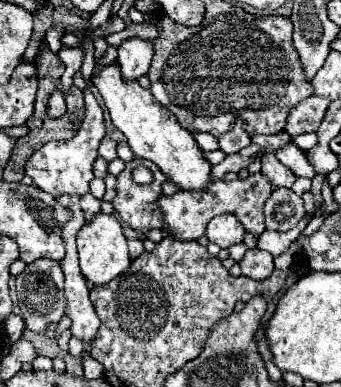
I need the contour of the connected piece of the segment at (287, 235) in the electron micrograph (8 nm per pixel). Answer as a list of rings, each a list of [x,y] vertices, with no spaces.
[[[306,214],[306,218],[302,218],[302,220],[298,222],[298,226],[294,226],[294,228],[288,230],[288,232],[272,232],[272,230],[266,230],[266,232],[258,238],[258,248],[270,252],[272,256],[282,254],[282,252],[288,250],[290,244],[300,236],[300,232],[306,228],[306,224],[308,224],[310,218],[312,218],[312,216]]]

